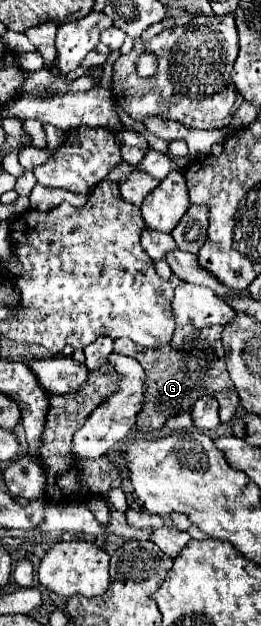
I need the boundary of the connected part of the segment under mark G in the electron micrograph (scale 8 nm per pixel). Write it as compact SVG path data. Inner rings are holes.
M202 327L198 331L192 331L180 349L174 349L170 343L162 347L146 349L130 339L114 339L114 353L122 353L132 359L138 359L138 363L146 371L144 401L142 401L142 409L138 411L136 429L134 429L136 435L162 429L166 419L190 411L202 395L210 395L218 401L222 423L228 423L236 415L238 395L226 371L224 347L220 335L222 335L222 327Z

